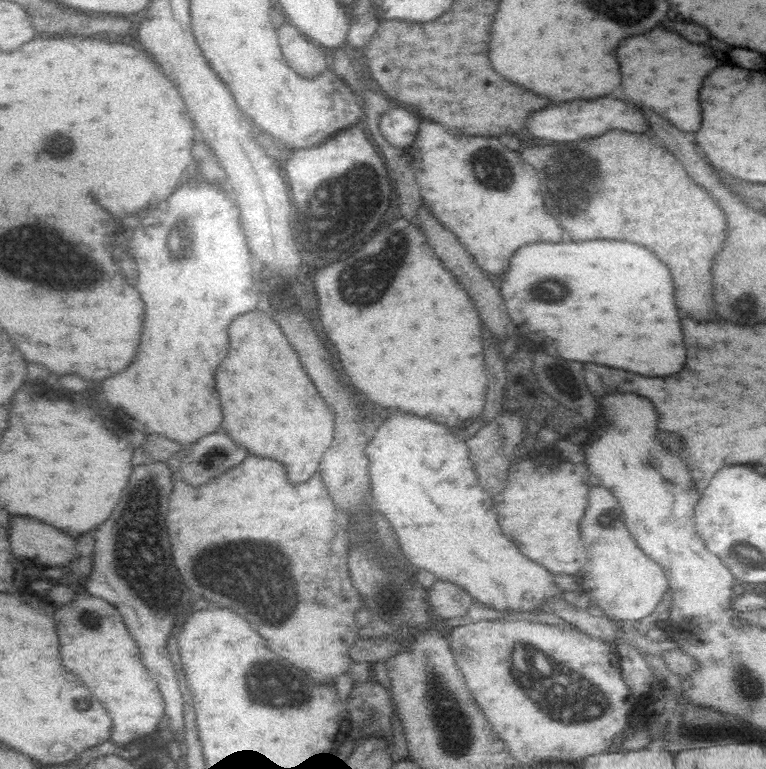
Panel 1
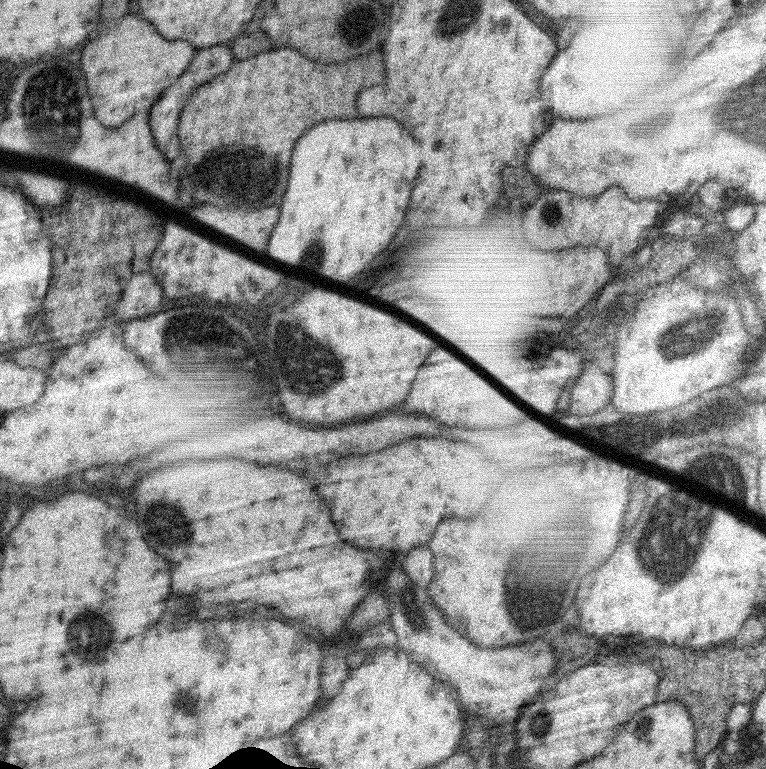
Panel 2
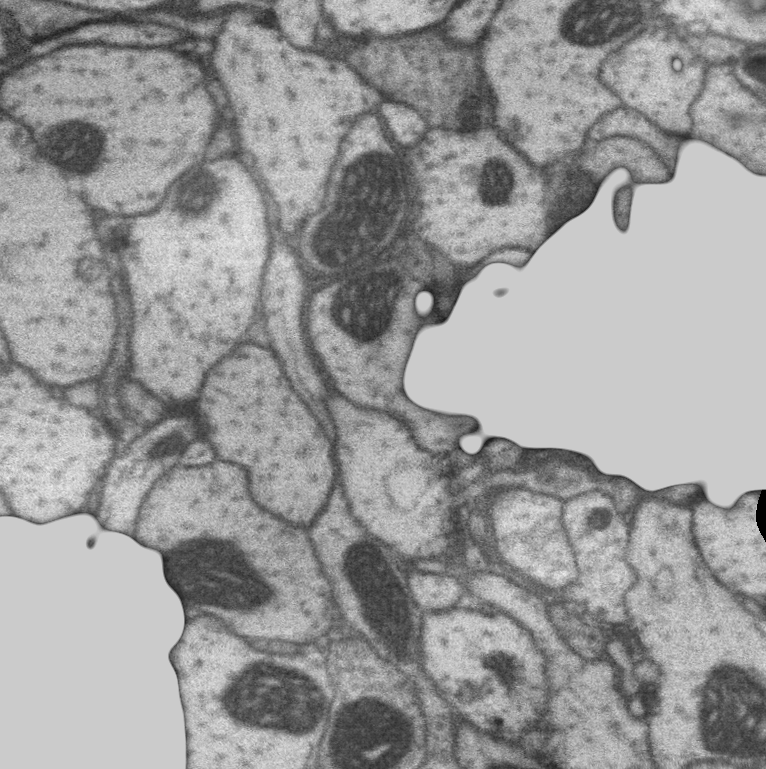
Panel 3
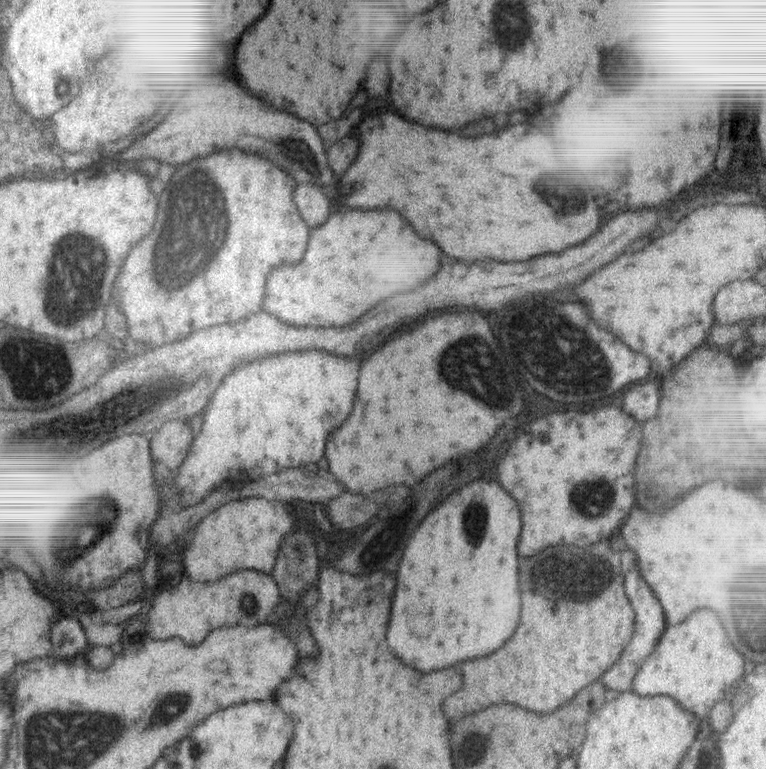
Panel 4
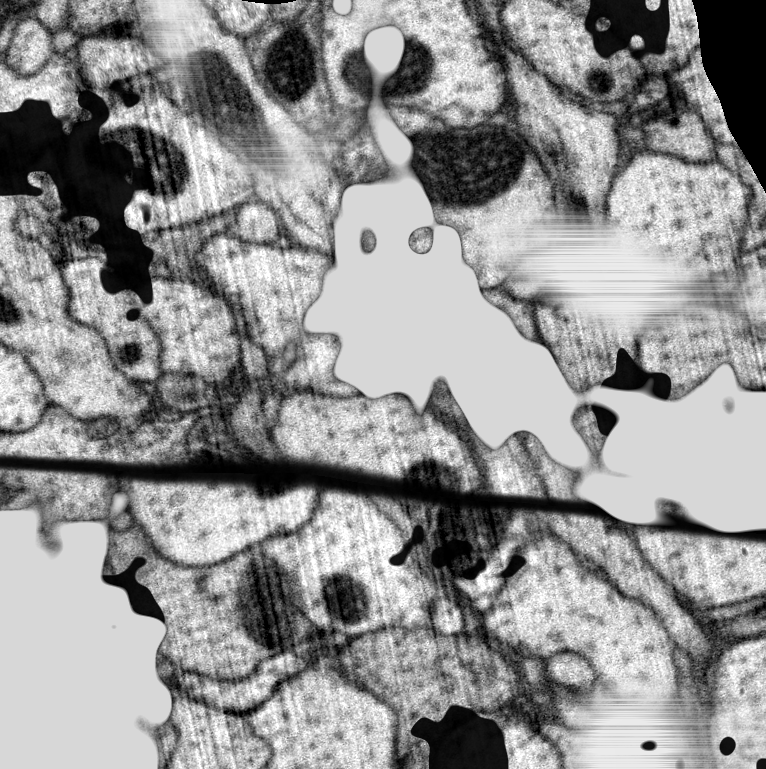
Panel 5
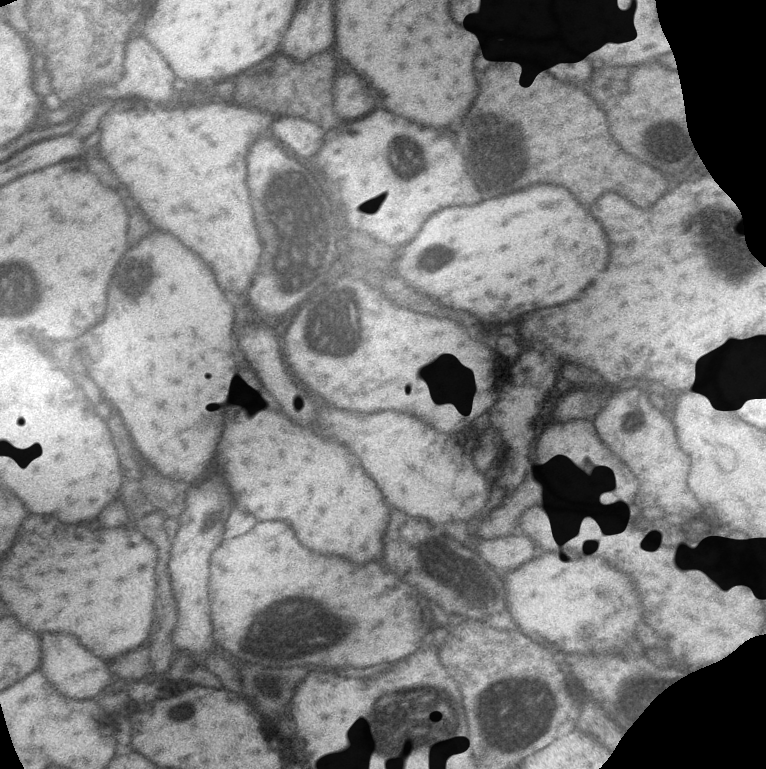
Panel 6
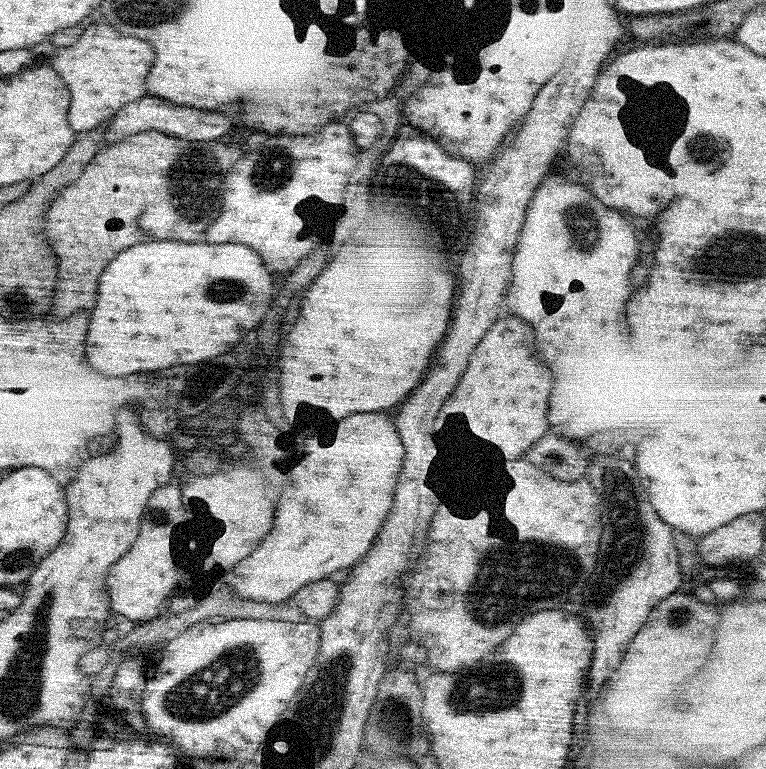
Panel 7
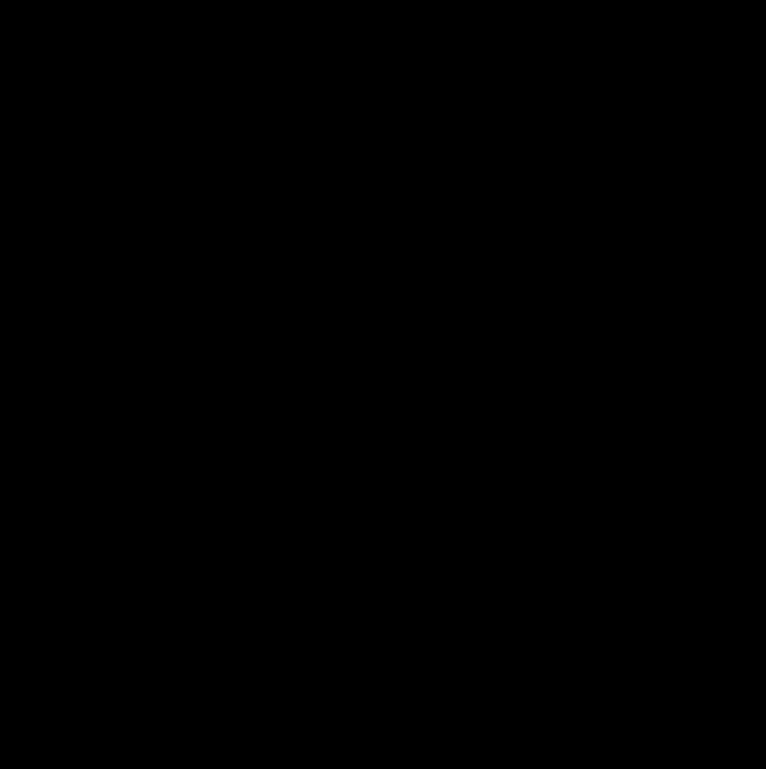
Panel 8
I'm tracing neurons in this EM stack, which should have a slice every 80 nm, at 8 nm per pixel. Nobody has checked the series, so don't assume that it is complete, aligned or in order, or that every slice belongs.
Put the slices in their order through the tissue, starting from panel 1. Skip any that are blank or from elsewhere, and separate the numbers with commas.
1, 7, 5, 4, 2, 3, 6

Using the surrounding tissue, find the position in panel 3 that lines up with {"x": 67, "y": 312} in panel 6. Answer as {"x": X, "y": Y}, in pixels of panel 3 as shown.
{"x": 123, "y": 191}

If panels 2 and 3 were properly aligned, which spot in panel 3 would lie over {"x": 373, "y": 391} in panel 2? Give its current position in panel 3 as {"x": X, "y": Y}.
{"x": 354, "y": 370}

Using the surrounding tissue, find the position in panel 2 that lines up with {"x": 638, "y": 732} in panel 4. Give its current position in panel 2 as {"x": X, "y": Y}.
{"x": 200, "y": 2}

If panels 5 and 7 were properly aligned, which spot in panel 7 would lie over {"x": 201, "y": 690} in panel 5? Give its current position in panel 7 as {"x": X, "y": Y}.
{"x": 110, "y": 131}

